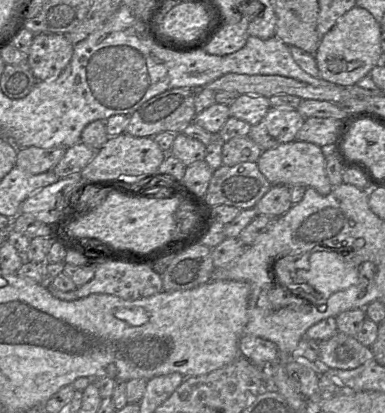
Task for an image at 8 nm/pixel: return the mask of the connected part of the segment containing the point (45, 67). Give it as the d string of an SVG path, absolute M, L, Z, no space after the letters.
M35 34L28 65L37 81L58 76L70 63L74 45L64 34Z

